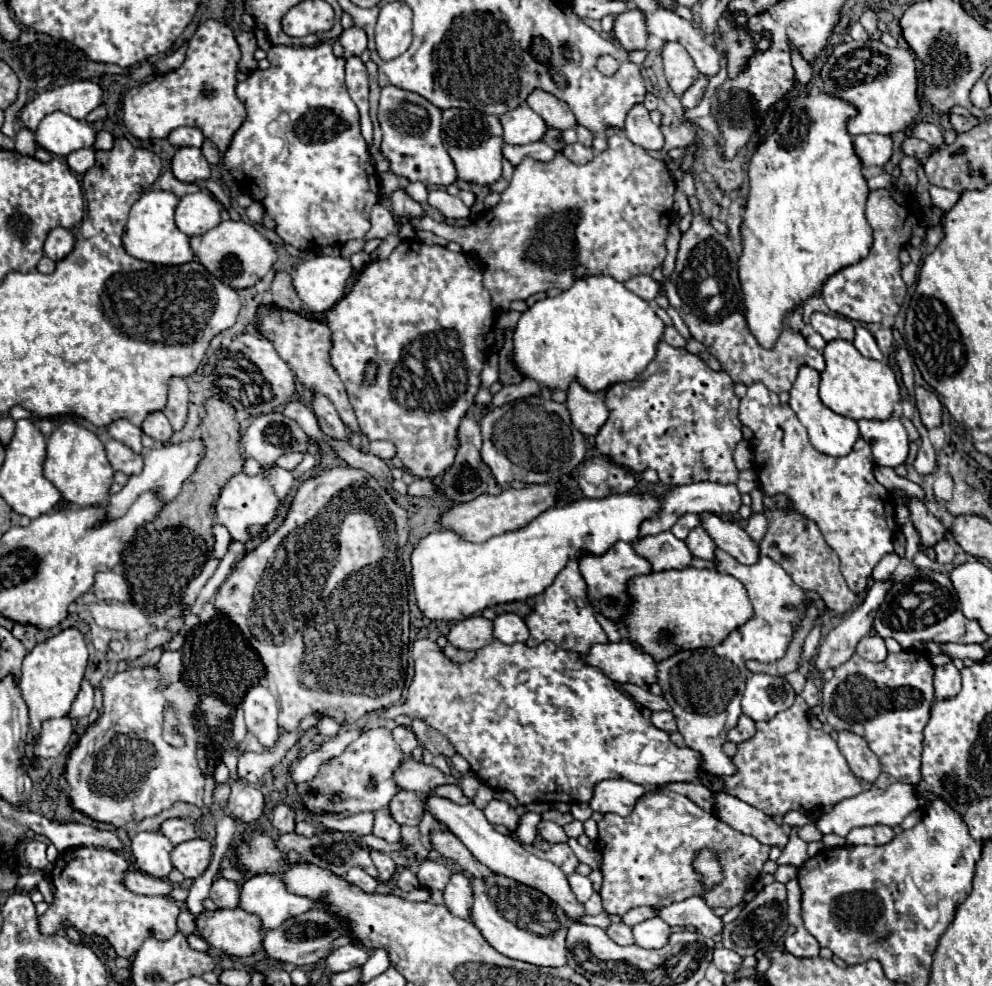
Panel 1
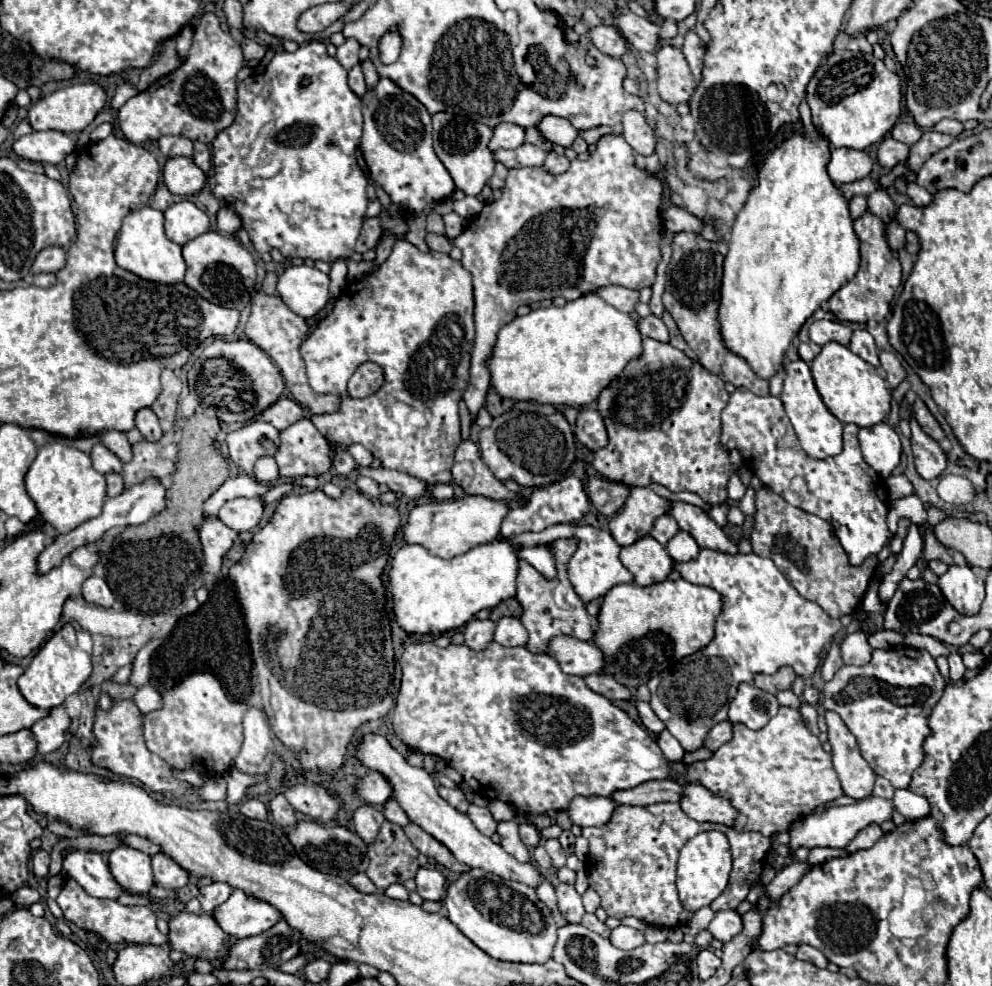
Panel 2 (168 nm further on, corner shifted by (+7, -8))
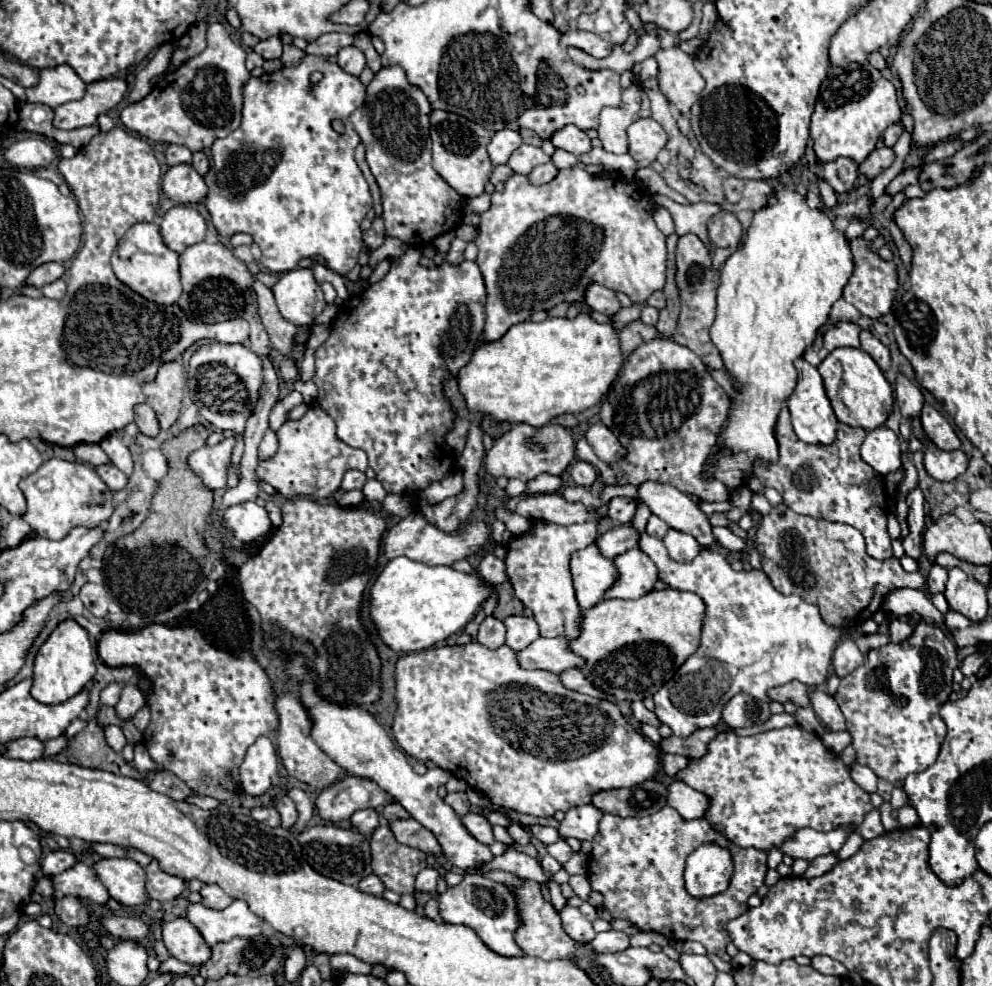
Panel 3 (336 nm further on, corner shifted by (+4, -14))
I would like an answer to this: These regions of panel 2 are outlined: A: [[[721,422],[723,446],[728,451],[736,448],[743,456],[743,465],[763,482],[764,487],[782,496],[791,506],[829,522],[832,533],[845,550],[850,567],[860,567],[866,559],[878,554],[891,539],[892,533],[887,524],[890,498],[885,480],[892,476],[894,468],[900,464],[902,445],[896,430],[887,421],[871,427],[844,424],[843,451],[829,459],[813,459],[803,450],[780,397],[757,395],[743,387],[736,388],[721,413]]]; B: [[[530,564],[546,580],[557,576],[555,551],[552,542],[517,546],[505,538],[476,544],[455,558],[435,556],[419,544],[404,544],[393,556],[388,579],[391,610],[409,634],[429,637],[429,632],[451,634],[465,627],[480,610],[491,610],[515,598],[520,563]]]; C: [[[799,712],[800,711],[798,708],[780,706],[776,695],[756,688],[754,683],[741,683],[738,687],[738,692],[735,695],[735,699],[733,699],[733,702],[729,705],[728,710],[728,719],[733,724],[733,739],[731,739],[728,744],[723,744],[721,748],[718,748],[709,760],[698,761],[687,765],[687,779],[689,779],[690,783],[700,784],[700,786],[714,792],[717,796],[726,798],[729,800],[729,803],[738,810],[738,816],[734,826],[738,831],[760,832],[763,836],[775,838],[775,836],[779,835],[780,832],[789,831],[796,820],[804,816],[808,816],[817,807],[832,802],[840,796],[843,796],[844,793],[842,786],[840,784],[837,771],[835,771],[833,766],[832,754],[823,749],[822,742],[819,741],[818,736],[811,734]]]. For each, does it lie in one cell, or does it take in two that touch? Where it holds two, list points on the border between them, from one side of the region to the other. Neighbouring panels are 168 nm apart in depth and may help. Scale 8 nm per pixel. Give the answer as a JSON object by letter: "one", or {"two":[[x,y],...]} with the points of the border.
{"A":{"two":[[859,427],[856,437],[861,455],[864,461],[884,480]]},"B":"one","C":{"two":[[780,706],[775,715],[758,729],[751,729],[742,723],[733,724]]}}

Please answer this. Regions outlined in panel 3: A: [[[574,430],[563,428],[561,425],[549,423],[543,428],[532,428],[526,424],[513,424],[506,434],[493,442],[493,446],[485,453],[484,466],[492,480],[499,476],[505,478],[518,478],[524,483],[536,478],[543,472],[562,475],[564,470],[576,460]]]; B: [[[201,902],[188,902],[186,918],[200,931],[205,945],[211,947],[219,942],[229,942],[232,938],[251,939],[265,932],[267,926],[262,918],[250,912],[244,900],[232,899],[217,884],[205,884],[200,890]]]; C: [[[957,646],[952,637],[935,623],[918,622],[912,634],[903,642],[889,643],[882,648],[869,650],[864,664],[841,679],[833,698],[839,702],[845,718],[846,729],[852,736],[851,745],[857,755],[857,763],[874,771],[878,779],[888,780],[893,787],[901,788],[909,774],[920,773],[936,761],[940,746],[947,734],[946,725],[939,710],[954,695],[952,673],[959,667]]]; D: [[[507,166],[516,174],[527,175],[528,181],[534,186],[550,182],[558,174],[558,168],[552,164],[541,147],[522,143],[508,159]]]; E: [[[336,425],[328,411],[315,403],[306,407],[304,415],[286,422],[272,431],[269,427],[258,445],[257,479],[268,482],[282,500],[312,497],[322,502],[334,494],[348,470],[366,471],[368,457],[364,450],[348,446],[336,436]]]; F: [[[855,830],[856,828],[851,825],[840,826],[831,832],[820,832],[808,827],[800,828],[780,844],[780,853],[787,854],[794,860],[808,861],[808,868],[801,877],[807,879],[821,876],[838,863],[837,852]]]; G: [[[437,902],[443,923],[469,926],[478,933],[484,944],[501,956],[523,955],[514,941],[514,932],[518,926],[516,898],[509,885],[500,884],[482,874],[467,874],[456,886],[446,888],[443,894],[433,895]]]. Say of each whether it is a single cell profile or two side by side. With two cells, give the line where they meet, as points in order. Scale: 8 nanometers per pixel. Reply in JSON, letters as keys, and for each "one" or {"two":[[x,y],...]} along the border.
{"A":"one","B":{"two":[[233,899],[222,909],[214,909],[201,903]]},"C":"one","D":{"two":[[551,161],[535,165],[526,174]]},"E":{"two":[[275,431],[277,439],[275,451],[269,457],[259,459]]},"F":{"two":[[836,852],[832,851],[815,857],[809,863]]},"G":"one"}

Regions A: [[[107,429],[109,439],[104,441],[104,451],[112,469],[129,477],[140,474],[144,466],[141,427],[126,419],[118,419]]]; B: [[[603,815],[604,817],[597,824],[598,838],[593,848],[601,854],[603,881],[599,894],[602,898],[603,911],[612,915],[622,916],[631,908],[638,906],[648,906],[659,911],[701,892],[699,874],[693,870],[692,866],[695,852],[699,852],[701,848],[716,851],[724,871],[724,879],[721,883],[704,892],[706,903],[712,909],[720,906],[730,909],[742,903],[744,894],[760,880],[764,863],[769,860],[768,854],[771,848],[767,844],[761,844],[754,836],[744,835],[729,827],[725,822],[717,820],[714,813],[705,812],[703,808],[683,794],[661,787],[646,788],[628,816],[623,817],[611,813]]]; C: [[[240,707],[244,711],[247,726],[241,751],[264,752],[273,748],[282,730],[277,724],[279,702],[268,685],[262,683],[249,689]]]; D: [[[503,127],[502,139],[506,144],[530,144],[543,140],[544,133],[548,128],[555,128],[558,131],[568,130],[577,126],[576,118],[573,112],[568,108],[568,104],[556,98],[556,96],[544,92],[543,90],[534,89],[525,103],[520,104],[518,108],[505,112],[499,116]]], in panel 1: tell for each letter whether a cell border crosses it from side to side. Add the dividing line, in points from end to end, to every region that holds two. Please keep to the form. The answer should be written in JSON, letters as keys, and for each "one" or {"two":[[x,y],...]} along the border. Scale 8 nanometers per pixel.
{"A":{"two":[[109,437],[121,441],[136,453],[141,454]]},"B":"one","C":{"two":[[247,731],[256,739],[266,748]]},"D":{"two":[[524,103],[537,115],[548,127]]}}

